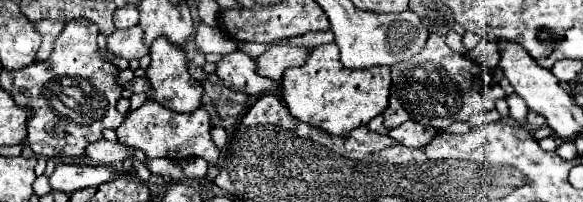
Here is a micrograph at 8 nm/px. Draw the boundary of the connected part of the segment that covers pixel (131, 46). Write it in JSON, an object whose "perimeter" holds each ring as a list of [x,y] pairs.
{"perimeter":[[[133,26],[133,28],[125,28],[125,30],[115,30],[107,38],[107,48],[109,48],[109,52],[113,52],[115,56],[121,56],[125,60],[143,58],[145,54],[149,54],[149,48],[143,42],[141,26]]]}

